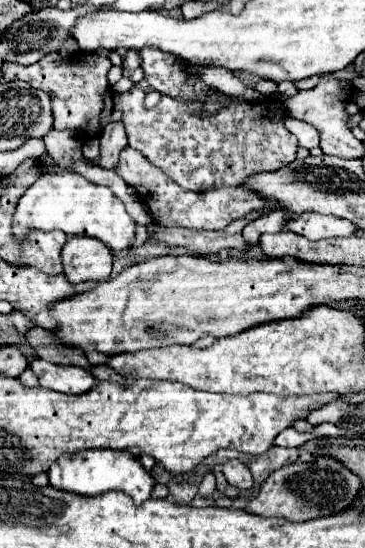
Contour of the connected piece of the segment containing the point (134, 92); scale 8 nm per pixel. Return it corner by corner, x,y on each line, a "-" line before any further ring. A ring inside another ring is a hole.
132,87
124,95
114,95
114,107
122,111
122,119
128,135
128,147
140,151
146,159
150,159
150,163
154,163
172,181
176,181
180,187
188,191
236,187
236,185
242,185
242,181
252,173
276,171
276,167
282,167
296,159
298,141
284,125
284,111
280,108
278,101
230,101
228,95
210,89
204,101
200,99
182,101
170,95
164,95
156,107
146,109
144,97
146,93
140,91
138,87
-
208,103
222,103
222,107
214,115
204,117
202,111

